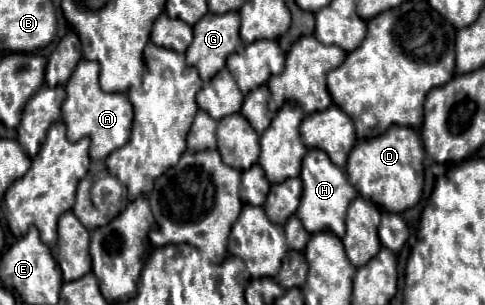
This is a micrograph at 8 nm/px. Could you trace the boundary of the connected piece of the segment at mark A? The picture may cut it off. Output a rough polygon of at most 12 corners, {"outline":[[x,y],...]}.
{"outline":[[81,60],[63,102],[67,138],[91,138],[93,160],[129,140],[133,106]]}

